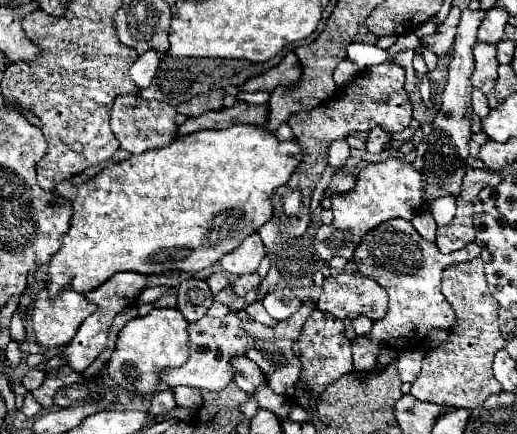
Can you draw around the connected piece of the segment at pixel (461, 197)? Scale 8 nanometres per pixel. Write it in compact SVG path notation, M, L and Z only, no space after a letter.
M465 167L465 177L461 185L461 193L457 195L457 207L465 207L475 201L479 191L487 185L497 185L501 177L489 169L475 169L475 167Z

